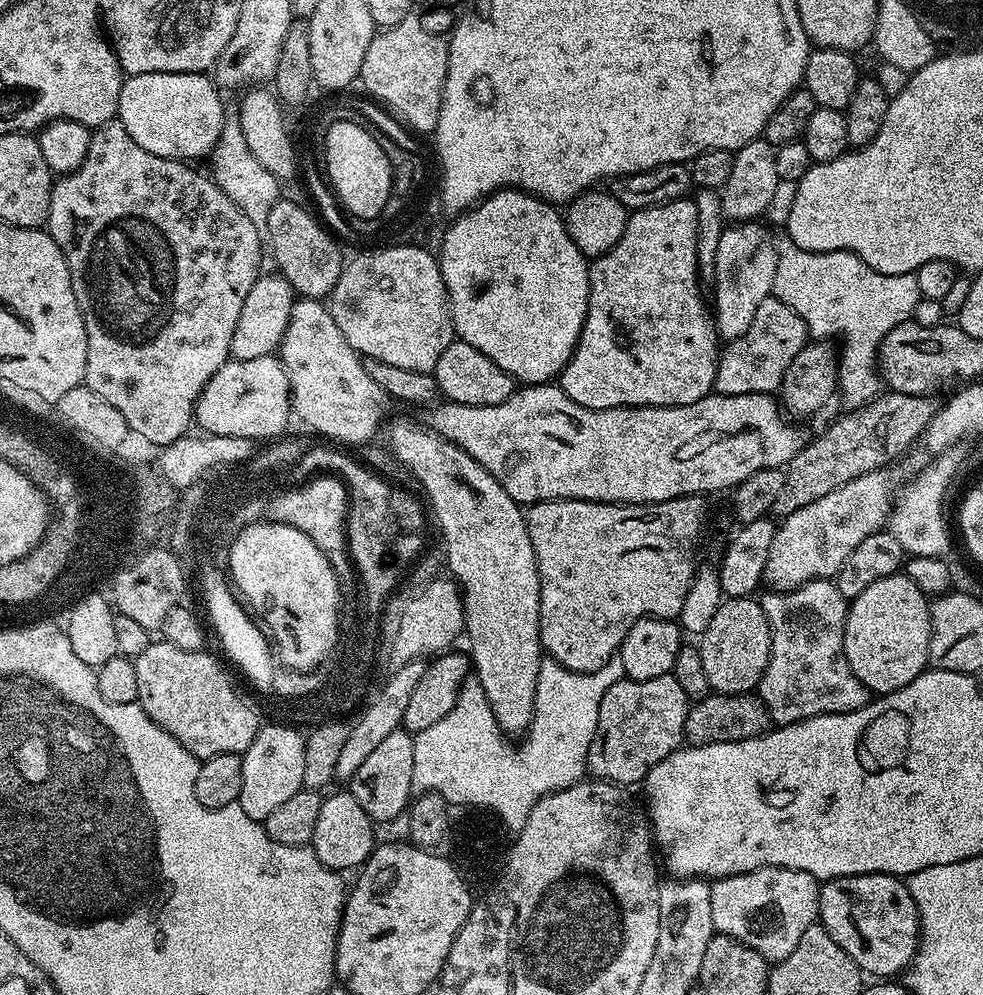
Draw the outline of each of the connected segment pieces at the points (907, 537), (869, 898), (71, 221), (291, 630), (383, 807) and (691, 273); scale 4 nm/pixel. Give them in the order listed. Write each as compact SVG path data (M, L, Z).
M952 450L939 453L901 492L899 489L895 493L886 528L894 534L894 538L898 538L909 557L945 555L944 551L948 548L948 520L944 517L944 495L960 464L954 453Z
M871 872L869 875L846 875L825 881L820 887L817 915L834 942L851 956L851 960L863 973L872 974L871 977L895 977L907 969L916 955L919 944L919 916L907 883L897 876Z
M118 122L103 124L101 128L93 131L90 150L86 150L86 158L82 162L82 166L78 166L78 170L74 170L68 176L59 177L59 179L53 183L52 193L50 194L50 214L48 215L46 225L46 231L54 238L54 242L62 250L62 254L68 263L70 278L74 286L74 294L76 295L76 301L78 302L80 313L82 314L84 325L86 326L88 357L86 358L86 370L84 371L84 384L90 390L94 390L94 394L106 398L106 402L110 402L110 406L114 406L114 410L116 410L118 414L122 414L122 418L126 418L129 429L131 429L135 435L137 432L142 439L149 440L152 444L159 444L159 446L174 443L176 439L184 436L185 433L191 429L188 427L193 427L196 414L196 399L202 394L202 390L210 382L210 378L214 378L214 374L218 374L218 370L221 366L228 363L232 354L230 350L230 338L234 338L234 326L238 326L238 314L242 314L242 302L246 302L246 294L250 294L250 286L254 286L256 279L262 275L260 269L260 260L262 257L260 238L262 242L262 232L255 228L250 218L246 218L244 210L240 209L238 205L235 205L222 189L216 185L211 175L206 174L206 176L203 176L202 173L195 172L192 168L195 167L189 166L183 160L158 158L158 154L150 154L150 150L142 150L142 146L138 146L138 142L134 142L134 138L130 138L130 134L126 134L126 130Z
M252 522L237 533L228 551L227 571L231 583L246 604L248 599L247 607L266 628L268 623L275 655L285 669L319 669L332 648L337 647L340 635L340 582L326 554L322 554L302 530L275 522L265 523Z
M397 730L385 738L362 762L358 774L354 774L350 781L352 797L366 810L366 814L377 825L384 824L387 820L396 820L405 815L410 801L414 796L412 775L414 774L414 736L411 732Z
M685 198L683 200L675 200L674 202L666 202L665 204L650 206L649 208L643 208L637 212L632 212L626 222L626 230L622 230L622 238L618 238L618 242L606 254L595 257L595 259L591 261L588 281L590 282L590 294L588 295L588 313L586 314L586 322L582 326L582 334L578 338L576 349L570 358L570 362L560 371L558 377L560 388L565 392L565 394L570 398L574 398L574 402L578 402L587 408L657 408L658 406L686 406L687 404L693 404L702 398L713 395L716 387L716 363L720 361L722 348L718 343L718 333L716 331L713 313L710 311L709 305L708 308L704 305L704 296L700 293L702 281L700 279L700 271L698 270L698 210L696 209L695 199Z

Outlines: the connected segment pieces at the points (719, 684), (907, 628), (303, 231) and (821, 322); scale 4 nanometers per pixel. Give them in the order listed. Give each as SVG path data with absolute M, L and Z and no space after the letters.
M752 596L725 599L710 626L698 636L698 647L713 693L726 696L751 693L759 685L770 658L770 626L759 599Z
M906 574L881 578L866 586L862 594L848 605L848 617L844 627L844 653L850 670L867 686L869 693L887 694L896 692L902 686L914 682L920 673L929 667L928 647L930 646L930 618L932 609L929 597Z
M281 198L274 204L264 232L277 271L290 282L293 293L301 299L322 300L331 295L346 262L337 239L313 216L294 201Z
M784 238L781 239L779 243L776 244L776 257L778 258L778 266L774 270L774 286L772 287L772 295L777 296L779 300L782 302L786 302L786 306L790 306L790 310L794 310L794 314L798 314L798 318L802 318L802 322L806 322L806 326L808 327L808 335L812 338L832 338L828 336L841 336L844 339L844 352L842 348L842 355L839 357L838 360L838 392L839 395L842 397L844 395L844 400L848 403L848 406L859 406L862 404L868 404L870 401L875 398L875 396L881 395L882 392L882 381L880 378L880 373L878 371L878 349L880 347L880 343L882 342L882 338L886 338L886 334L890 332L890 330L894 330L894 326L898 326L899 324L907 324L909 321L912 320L912 311L914 310L914 306L918 306L918 302L922 298L920 295L920 291L918 290L918 282L916 281L915 275L913 273L907 272L906 274L894 274L891 276L890 274L882 274L878 270L874 270L870 266L866 266L866 262L862 262L862 258L858 258L854 255L853 252L811 252L810 250L802 250L800 247L793 242L793 240Z

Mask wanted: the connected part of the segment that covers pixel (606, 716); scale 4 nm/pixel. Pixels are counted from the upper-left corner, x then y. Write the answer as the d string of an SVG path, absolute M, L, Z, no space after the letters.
M670 674L649 680L619 678L607 685L598 705L598 726L588 751L588 772L610 784L639 785L648 772L685 743L688 695Z

